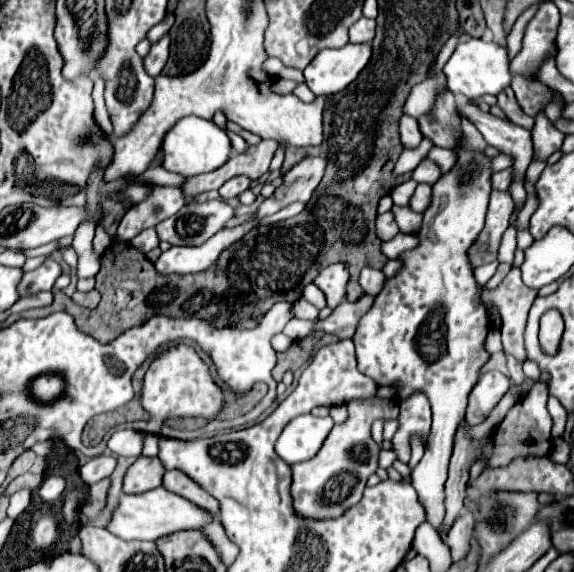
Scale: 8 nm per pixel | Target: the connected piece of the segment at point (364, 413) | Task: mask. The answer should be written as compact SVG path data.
M369 398L369 400L353 400L347 404L349 418L345 424L335 426L317 456L307 462L291 466L291 498L293 512L299 518L309 520L331 520L343 516L345 510L355 506L365 490L367 478L377 470L379 444L371 438L371 424L375 420L393 420L399 414L399 404L395 400L385 398Z

